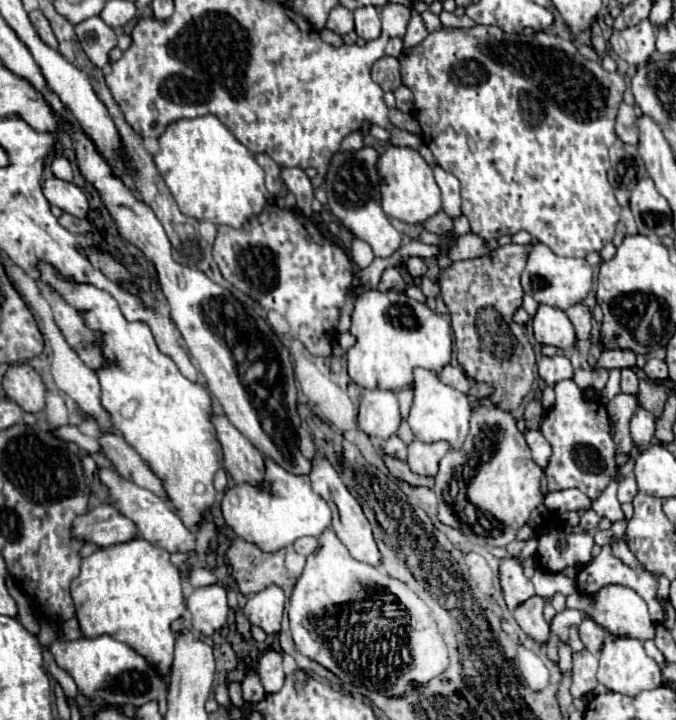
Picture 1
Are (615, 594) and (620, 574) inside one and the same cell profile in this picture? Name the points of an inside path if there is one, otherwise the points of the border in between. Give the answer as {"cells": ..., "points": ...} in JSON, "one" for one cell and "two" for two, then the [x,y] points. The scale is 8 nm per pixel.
{"cells":"two","points":[[577,592],[595,598],[596,593],[602,587],[606,587],[606,585],[629,587],[636,591],[642,599],[645,599],[652,623],[656,626]]}

